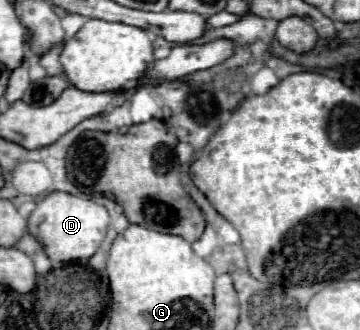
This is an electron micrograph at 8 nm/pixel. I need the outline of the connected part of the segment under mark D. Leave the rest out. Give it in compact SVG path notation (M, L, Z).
M59 190L52 191L46 197L30 197L27 200L21 196L16 197L16 208L22 213L28 213L28 232L32 236L36 236L36 240L40 240L40 244L44 246L46 254L50 260L54 262L72 262L72 260L88 260L96 254L98 246L102 244L104 236L106 236L106 228L108 228L108 212L102 204L96 204L92 200L84 200L78 196L72 196L68 192Z

